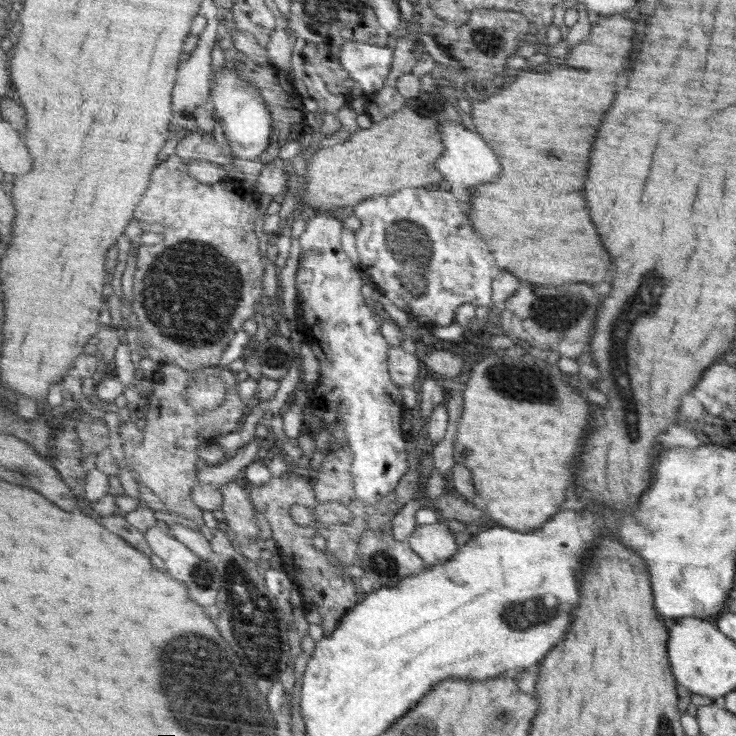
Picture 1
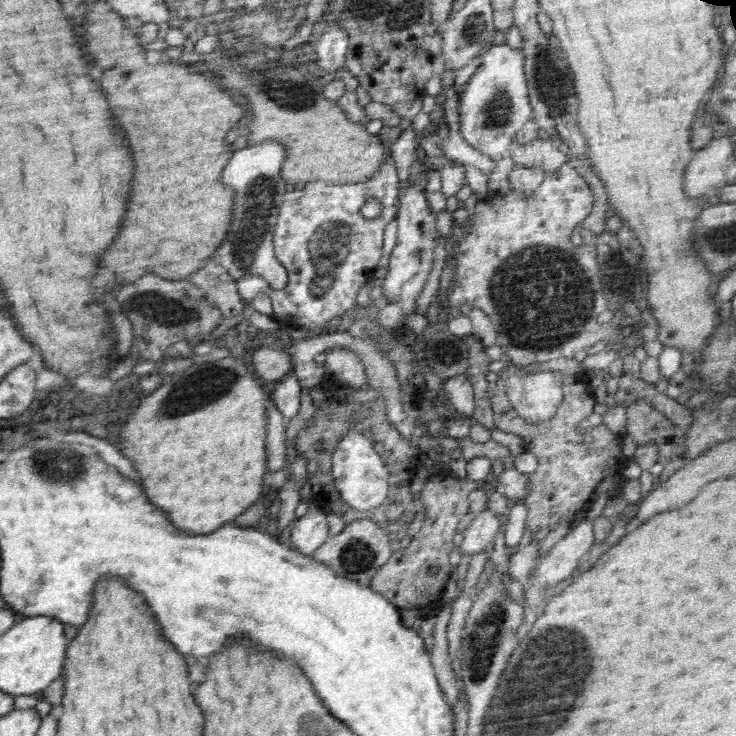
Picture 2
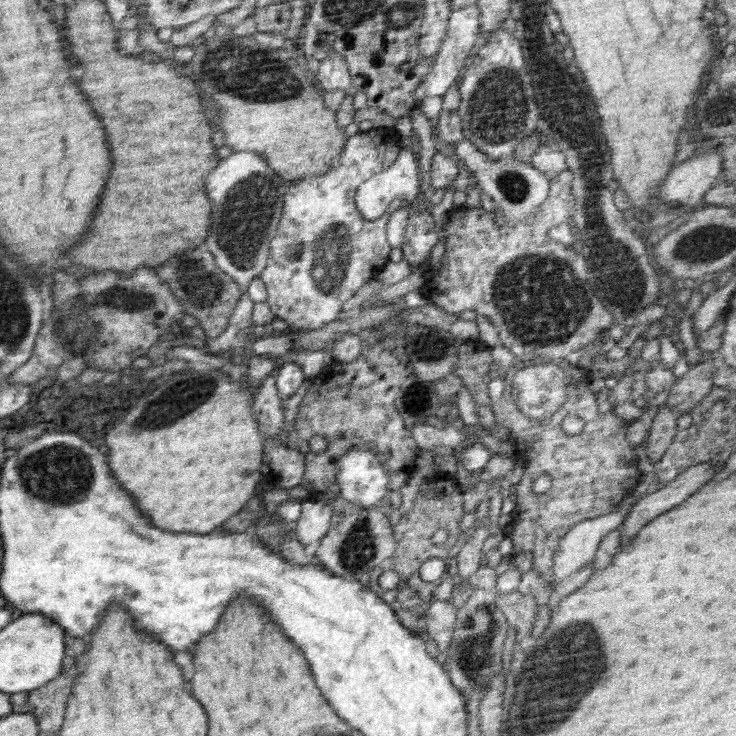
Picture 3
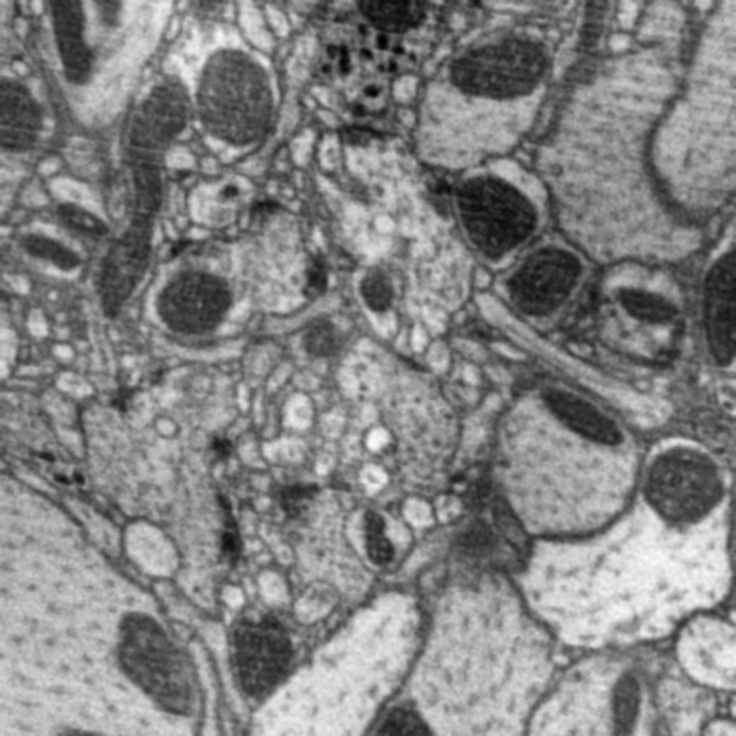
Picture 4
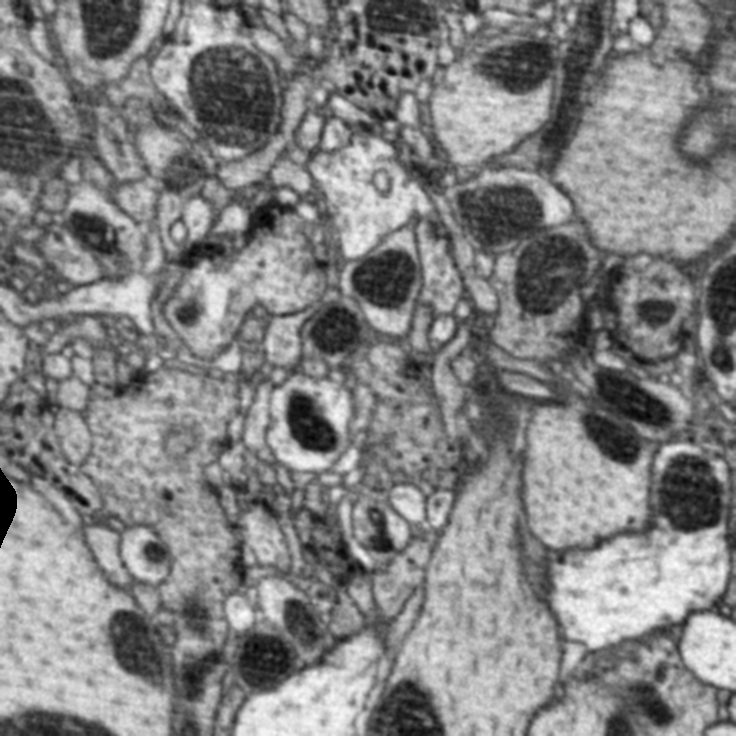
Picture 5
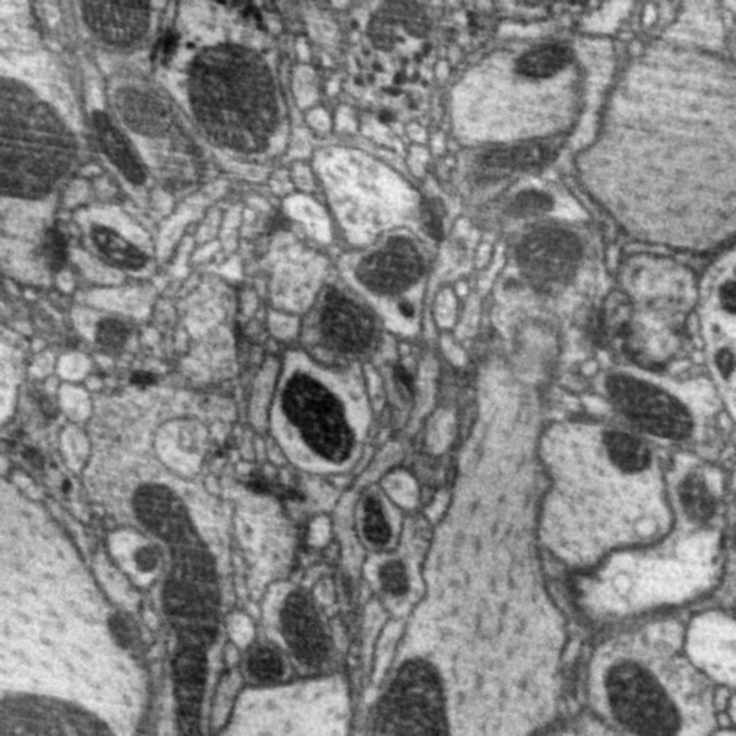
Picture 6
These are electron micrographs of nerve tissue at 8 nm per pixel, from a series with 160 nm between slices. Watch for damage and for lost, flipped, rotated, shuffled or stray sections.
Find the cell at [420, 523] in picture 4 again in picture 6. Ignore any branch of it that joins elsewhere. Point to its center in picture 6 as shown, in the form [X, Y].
[402, 486]

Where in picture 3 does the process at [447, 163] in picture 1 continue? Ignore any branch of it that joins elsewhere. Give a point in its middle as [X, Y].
[247, 199]

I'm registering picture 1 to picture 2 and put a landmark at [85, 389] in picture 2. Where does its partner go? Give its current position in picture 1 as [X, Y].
[650, 389]

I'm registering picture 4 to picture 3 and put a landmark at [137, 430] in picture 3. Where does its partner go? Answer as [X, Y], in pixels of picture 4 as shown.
[598, 430]

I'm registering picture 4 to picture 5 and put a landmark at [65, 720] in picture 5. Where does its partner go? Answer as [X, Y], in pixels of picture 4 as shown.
[65, 720]

